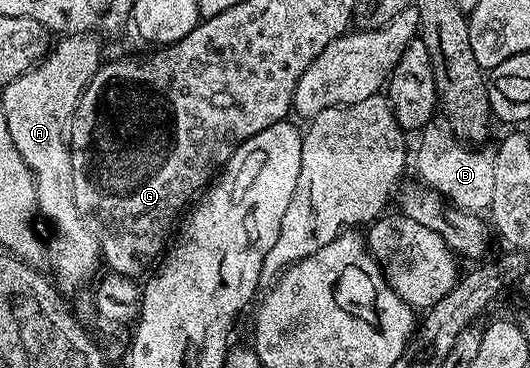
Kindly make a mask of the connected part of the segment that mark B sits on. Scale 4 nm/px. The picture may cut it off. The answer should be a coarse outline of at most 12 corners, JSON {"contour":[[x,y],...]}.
{"contour":[[447,127],[414,149],[421,182],[477,215],[491,210],[495,152]]}

